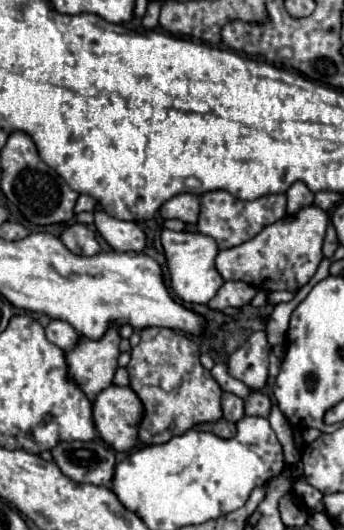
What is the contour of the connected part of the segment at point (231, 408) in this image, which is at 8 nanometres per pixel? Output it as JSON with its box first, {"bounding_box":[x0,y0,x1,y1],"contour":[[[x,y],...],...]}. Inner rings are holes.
{"bounding_box":[222,393,244,421],"contour":[[[224,393],[222,395],[222,411],[224,411],[224,419],[238,421],[244,417],[244,401],[232,393]]]}

